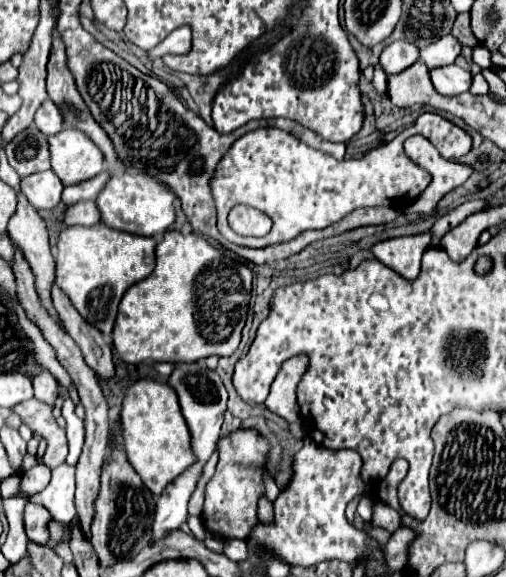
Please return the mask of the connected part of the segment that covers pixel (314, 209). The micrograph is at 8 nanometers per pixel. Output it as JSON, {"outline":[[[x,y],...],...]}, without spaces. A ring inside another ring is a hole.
{"outline":[[[431,112],[421,114],[413,126],[403,130],[389,144],[373,148],[357,160],[341,160],[341,162],[335,160],[333,156],[321,152],[321,150],[315,150],[315,148],[303,144],[299,138],[295,138],[293,134],[279,130],[279,128],[259,128],[259,130],[247,132],[223,156],[223,160],[217,166],[217,174],[211,182],[213,184],[213,198],[217,204],[217,228],[233,244],[259,248],[259,246],[287,242],[287,240],[291,240],[291,238],[295,238],[301,232],[311,230],[311,228],[327,228],[335,222],[339,222],[343,216],[347,216],[355,208],[385,206],[385,204],[387,206],[409,206],[431,182],[431,176],[423,168],[419,168],[415,162],[411,162],[411,158],[407,158],[407,154],[403,152],[403,142],[415,134],[425,136],[439,150],[439,154],[445,160],[453,160],[453,158],[467,154],[471,150],[471,142],[473,142],[471,136],[463,128],[459,128],[453,122],[449,122],[447,118],[443,118],[439,114],[431,114]],[[235,204],[249,204],[249,206],[265,212],[267,216],[271,216],[271,220],[273,220],[271,232],[265,236],[259,236],[259,238],[235,234],[227,224],[227,214]]]}

